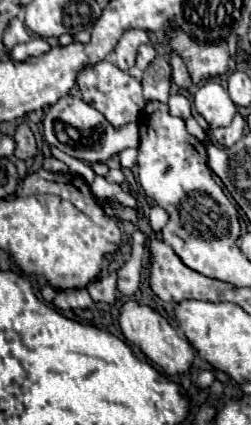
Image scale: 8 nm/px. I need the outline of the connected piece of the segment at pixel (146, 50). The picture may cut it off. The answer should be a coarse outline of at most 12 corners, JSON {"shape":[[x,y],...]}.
{"shape":[[146,43],[138,47],[136,67],[142,71],[158,55],[154,45]]}

